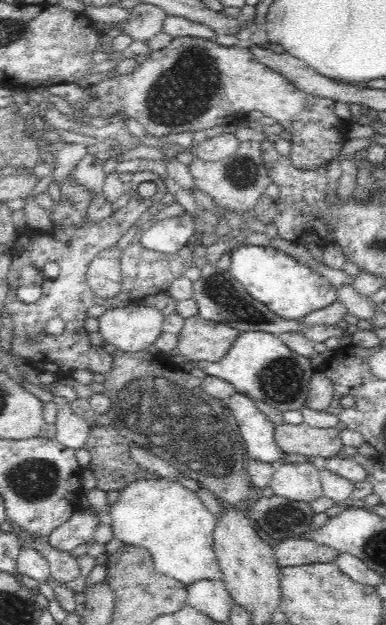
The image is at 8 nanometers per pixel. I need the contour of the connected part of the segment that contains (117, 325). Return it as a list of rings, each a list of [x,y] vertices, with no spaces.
[[[137,303],[107,309],[98,318],[99,333],[105,342],[126,353],[145,350],[162,334],[162,311]]]

